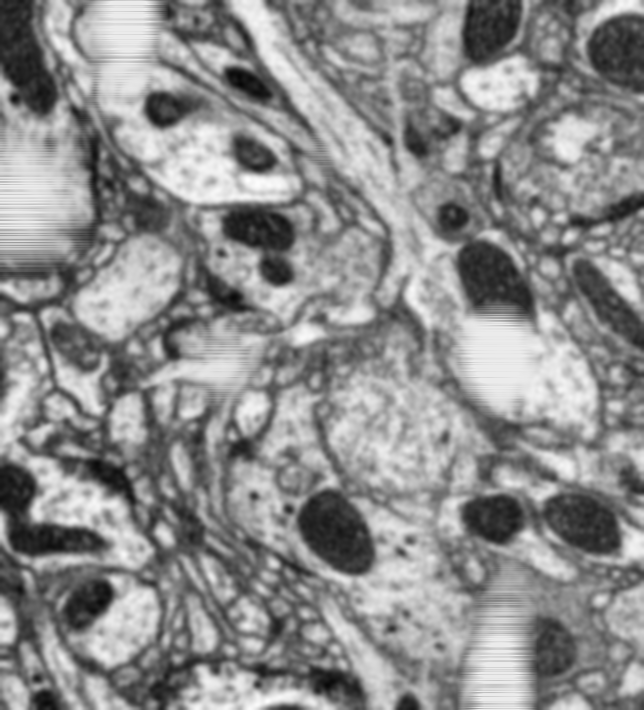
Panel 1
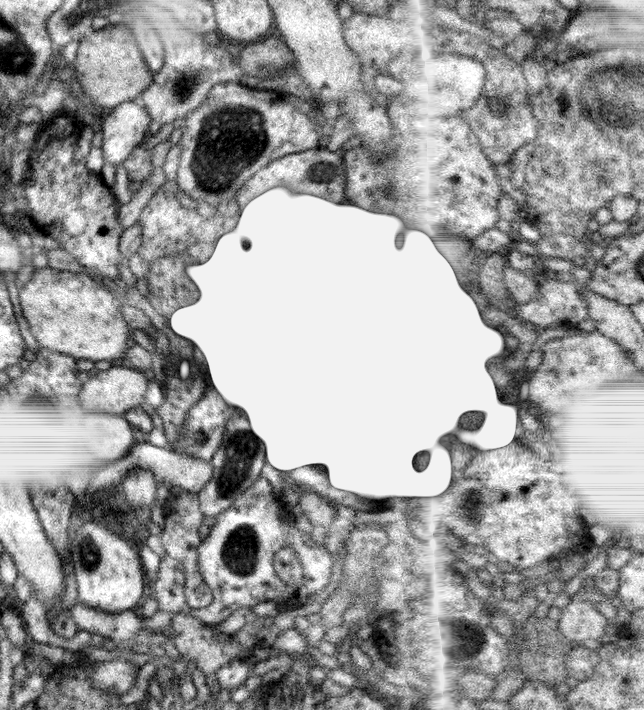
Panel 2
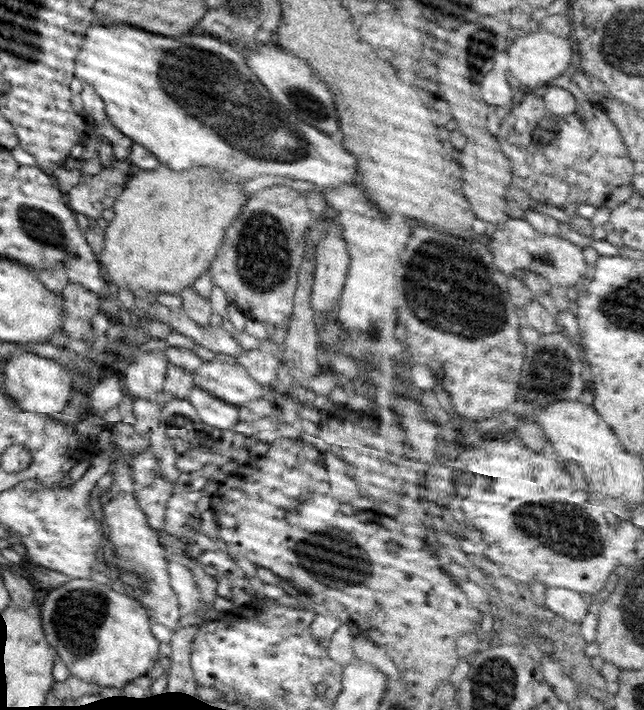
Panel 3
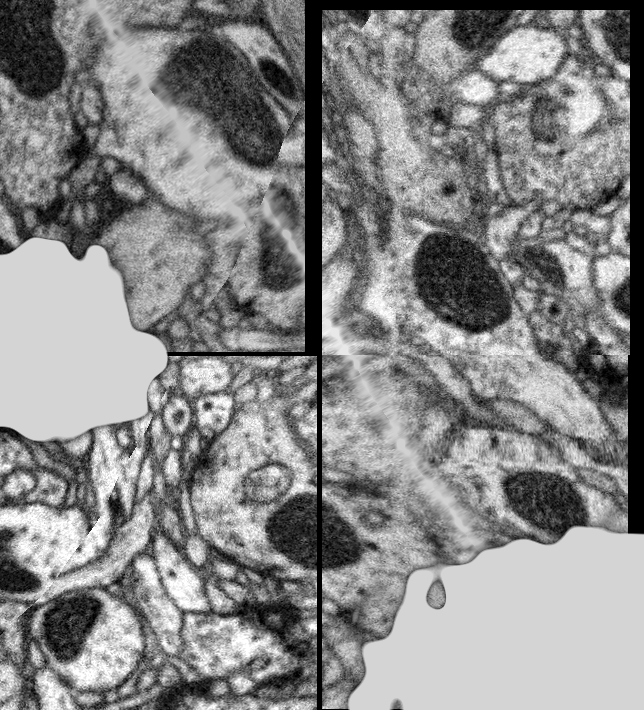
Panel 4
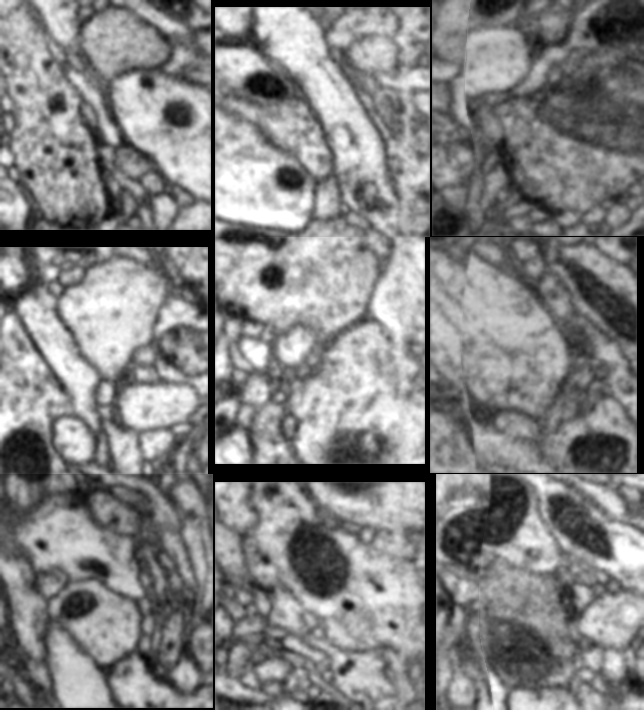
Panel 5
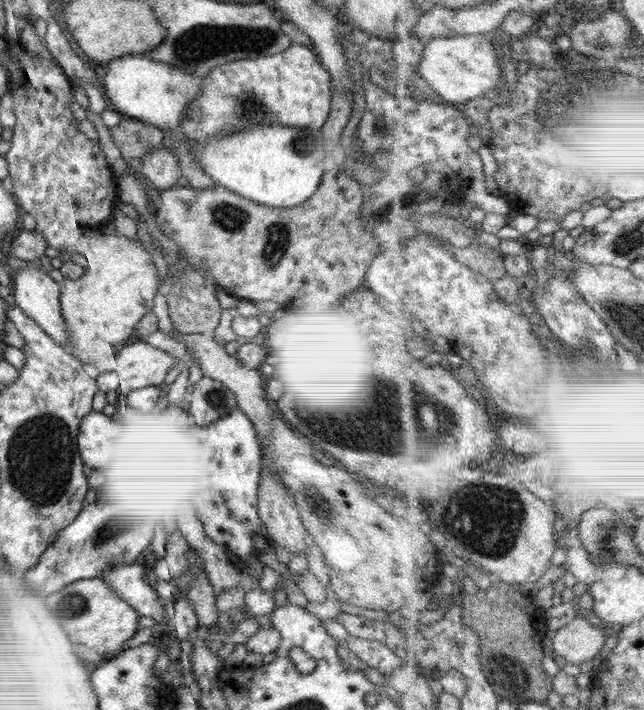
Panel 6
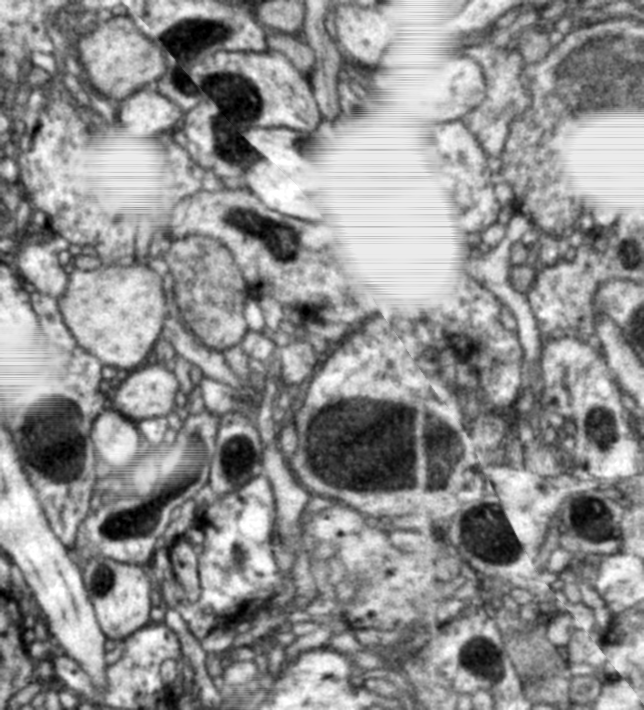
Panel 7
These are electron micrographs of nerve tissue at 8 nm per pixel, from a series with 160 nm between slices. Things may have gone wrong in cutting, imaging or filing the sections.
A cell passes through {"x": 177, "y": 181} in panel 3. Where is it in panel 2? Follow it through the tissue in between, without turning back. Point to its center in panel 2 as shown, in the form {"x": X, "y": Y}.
{"x": 73, "y": 317}

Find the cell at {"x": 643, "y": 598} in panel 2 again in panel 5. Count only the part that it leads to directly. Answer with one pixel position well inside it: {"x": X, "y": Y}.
{"x": 629, "y": 555}

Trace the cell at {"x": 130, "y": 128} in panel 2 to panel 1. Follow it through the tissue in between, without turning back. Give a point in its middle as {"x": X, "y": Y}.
{"x": 195, "y": 146}

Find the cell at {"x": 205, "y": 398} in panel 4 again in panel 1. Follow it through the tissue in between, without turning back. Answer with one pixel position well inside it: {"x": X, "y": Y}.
{"x": 252, "y": 410}

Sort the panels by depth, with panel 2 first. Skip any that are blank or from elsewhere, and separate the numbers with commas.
2, 7, 6, 5, 1, 4, 3

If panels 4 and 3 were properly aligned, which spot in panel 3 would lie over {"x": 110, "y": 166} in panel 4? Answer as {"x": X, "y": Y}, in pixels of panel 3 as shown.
{"x": 119, "y": 143}

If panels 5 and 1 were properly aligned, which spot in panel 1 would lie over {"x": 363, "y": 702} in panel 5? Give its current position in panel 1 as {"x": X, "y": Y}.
{"x": 388, "y": 675}

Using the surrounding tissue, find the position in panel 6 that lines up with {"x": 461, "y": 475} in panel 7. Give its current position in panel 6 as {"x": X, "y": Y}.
{"x": 456, "y": 451}

